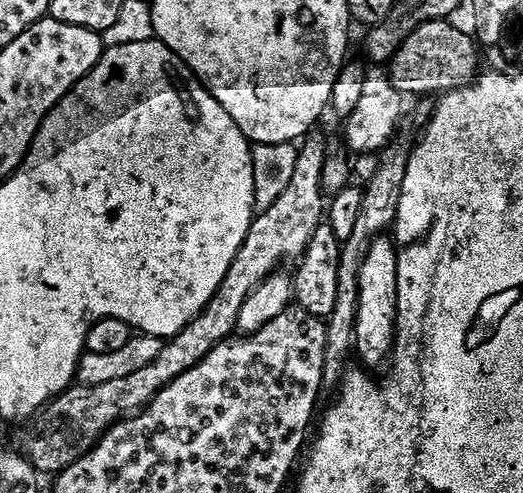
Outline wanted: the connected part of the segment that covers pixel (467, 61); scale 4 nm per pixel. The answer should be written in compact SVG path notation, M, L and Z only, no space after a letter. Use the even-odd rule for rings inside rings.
M446 20L421 22L402 39L394 51L394 57L388 62L389 81L396 89L407 95L430 94L433 90L455 90L457 86L474 81L480 70L475 39L470 39L462 30L453 30L450 24Z

